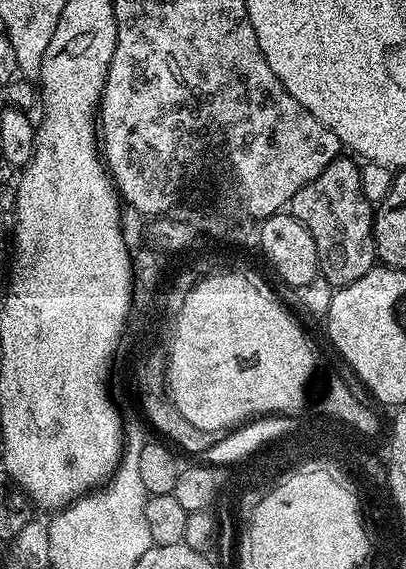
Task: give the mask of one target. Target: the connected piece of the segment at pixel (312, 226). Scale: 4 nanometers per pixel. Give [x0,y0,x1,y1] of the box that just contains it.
[288,159,376,289]

